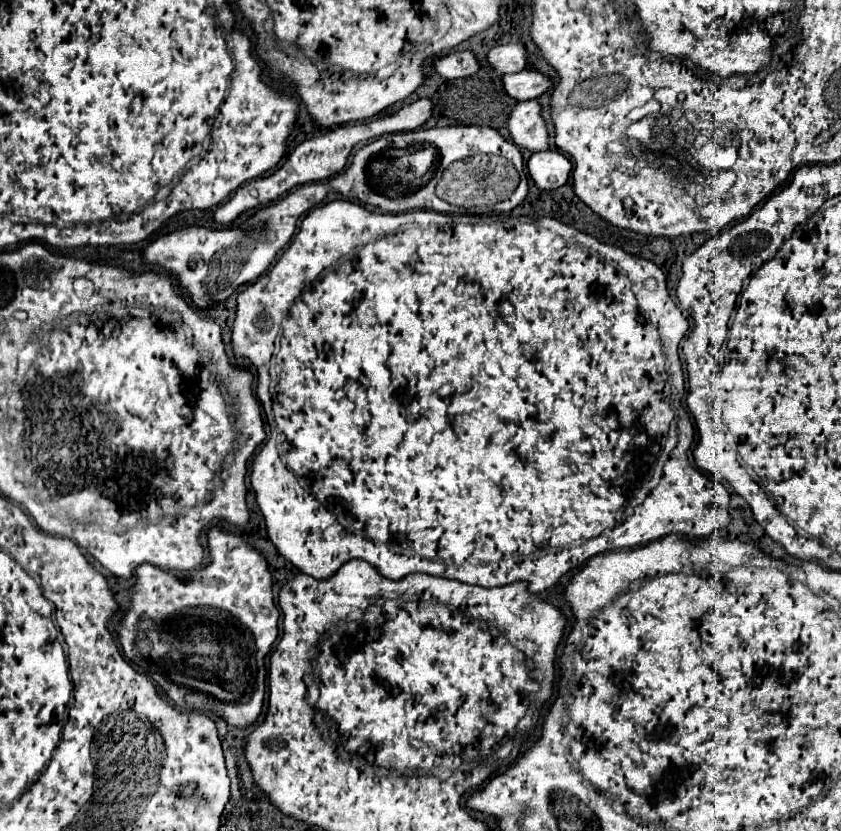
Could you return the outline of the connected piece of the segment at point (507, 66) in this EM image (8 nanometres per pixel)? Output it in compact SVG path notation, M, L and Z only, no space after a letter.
M519 42L505 44L505 46L495 46L495 48L489 50L487 60L501 74L521 72L527 66L527 50Z

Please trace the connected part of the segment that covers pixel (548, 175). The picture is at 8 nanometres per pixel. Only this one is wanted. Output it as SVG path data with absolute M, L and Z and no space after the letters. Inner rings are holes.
M555 150L533 152L527 162L527 168L541 190L555 190L563 186L571 174L571 162Z

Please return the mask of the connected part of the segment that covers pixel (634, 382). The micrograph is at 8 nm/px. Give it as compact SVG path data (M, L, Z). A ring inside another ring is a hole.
M333 200L313 208L303 218L299 232L283 250L275 266L237 296L237 318L233 326L233 350L239 356L249 358L257 370L259 398L263 400L263 394L269 392L275 394L273 416L279 434L283 434L283 442L277 444L275 440L269 440L251 466L251 484L271 542L289 562L293 562L297 570L317 580L335 574L347 560L361 558L393 580L411 572L457 578L477 586L505 586L517 580L527 580L531 592L543 592L555 586L561 576L603 552L643 546L669 534L681 534L687 540L709 538L713 532L731 524L729 492L721 482L715 486L711 478L691 466L687 452L693 443L695 429L683 407L677 408L677 446L663 466L663 476L647 498L637 504L637 490L643 482L651 480L653 466L669 438L669 424L673 420L663 348L677 394L676 402L680 403L685 387L679 342L687 330L689 322L671 300L665 274L653 262L625 254L625 250L601 243L597 238L568 224L565 226L555 218L545 216L533 220L526 216L509 216L508 213L451 216L433 210L383 214L371 212L349 200ZM279 334L282 336L280 348L275 353L275 340Z

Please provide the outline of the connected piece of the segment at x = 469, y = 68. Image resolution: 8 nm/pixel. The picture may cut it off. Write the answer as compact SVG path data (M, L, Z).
M465 50L465 52L451 52L449 56L439 58L435 62L435 70L443 78L453 80L453 78L467 78L477 74L481 70L481 64L473 52Z

